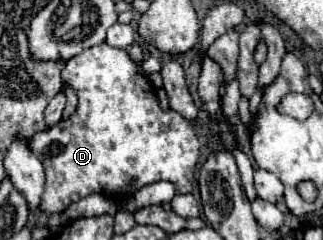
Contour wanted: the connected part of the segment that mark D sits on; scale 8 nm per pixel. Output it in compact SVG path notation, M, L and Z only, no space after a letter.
M107 43L85 49L65 63L61 77L65 85L77 91L77 111L67 121L59 121L57 125L47 127L45 131L35 133L29 139L29 149L43 163L47 175L45 193L41 199L41 209L47 215L61 213L71 203L91 193L103 193L105 197L121 203L123 199L133 197L141 187L157 183L161 179L173 181L177 185L177 193L191 193L195 169L201 157L199 139L193 127L187 125L187 121L179 113L163 111L159 107L155 87L149 83L147 75L141 73L141 67L131 61L125 49L117 49Z

